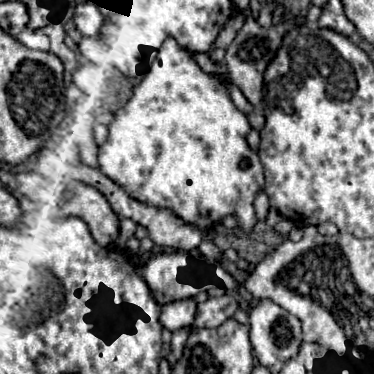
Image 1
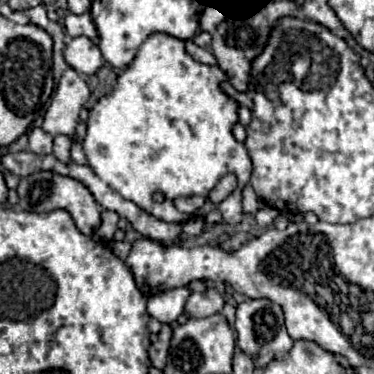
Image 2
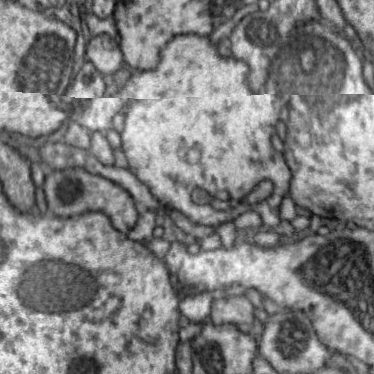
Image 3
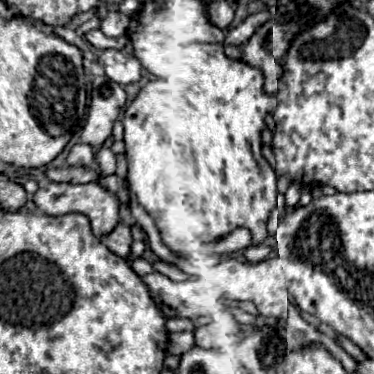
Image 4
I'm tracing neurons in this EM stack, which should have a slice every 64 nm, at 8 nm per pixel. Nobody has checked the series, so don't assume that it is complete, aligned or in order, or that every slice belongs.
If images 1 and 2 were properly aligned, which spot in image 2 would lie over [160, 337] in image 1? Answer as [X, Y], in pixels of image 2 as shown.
[147, 327]

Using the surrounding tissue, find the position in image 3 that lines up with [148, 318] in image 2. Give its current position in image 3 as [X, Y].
[178, 314]

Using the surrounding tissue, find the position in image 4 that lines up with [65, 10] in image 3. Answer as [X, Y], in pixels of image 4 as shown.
[67, 27]

